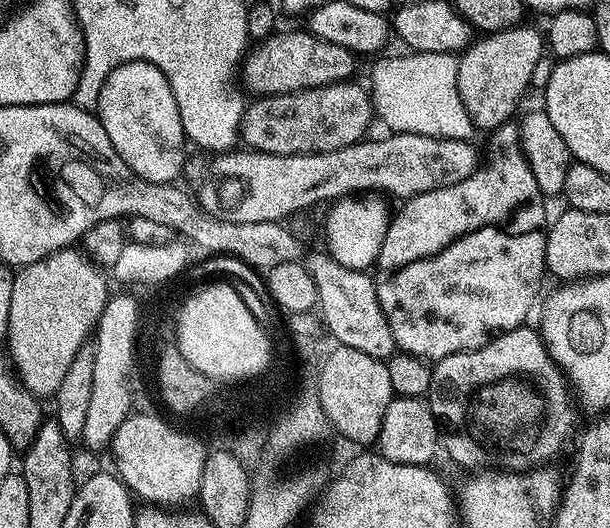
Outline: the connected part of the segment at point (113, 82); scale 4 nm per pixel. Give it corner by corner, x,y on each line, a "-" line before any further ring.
134,60
114,68
101,85
96,116
117,154
136,177
157,185
175,184
179,180
188,147
167,76
155,64

